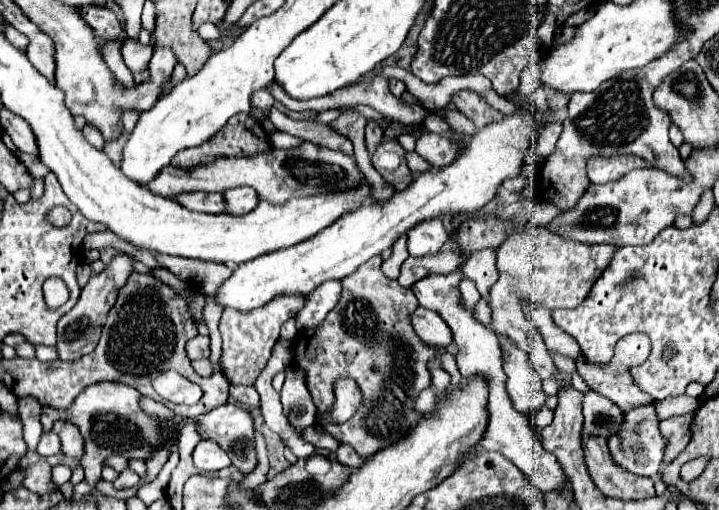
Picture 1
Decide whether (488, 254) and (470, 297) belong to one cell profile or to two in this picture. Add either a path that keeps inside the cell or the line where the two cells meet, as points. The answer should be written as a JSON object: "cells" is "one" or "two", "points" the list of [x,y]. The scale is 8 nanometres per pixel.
{"cells":"two","points":[[463,278],[471,279],[475,283],[476,289],[478,289],[478,291],[480,292],[481,298]]}

